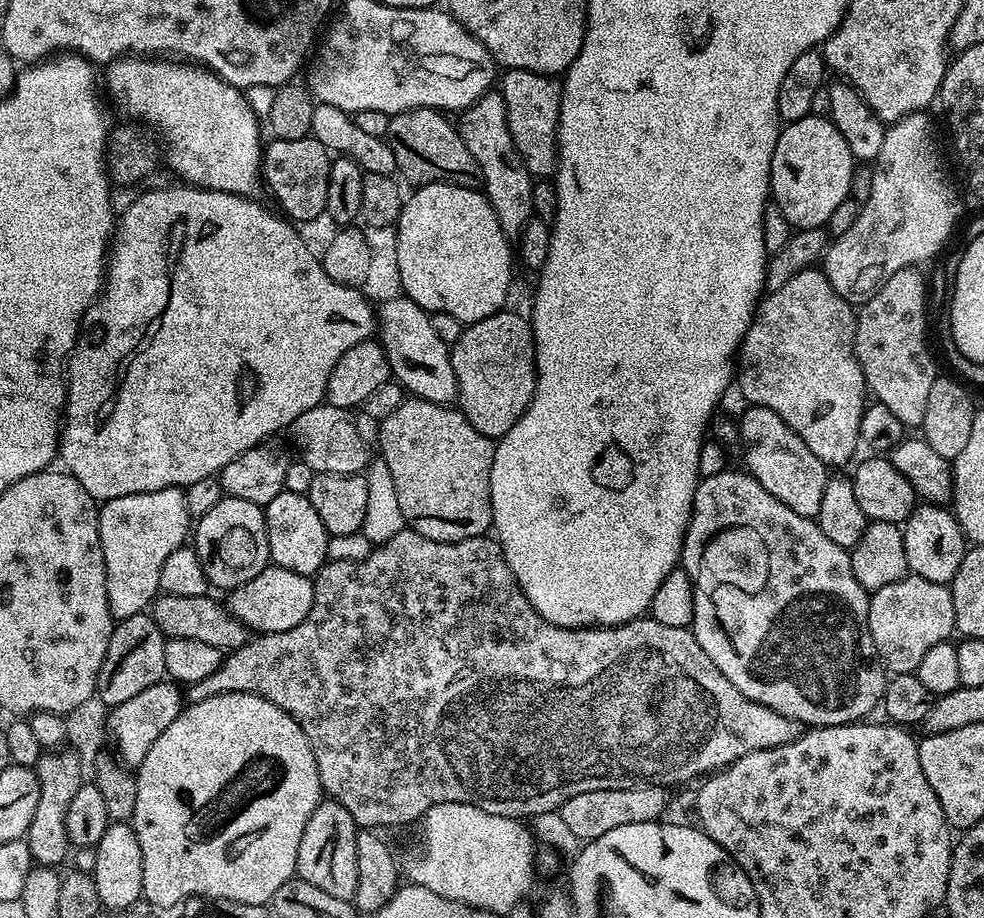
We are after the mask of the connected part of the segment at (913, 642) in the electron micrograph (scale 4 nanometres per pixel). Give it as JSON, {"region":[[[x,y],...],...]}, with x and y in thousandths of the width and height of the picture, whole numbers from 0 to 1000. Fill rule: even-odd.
{"region":[[[921,626],[913,634],[904,634],[904,638],[896,638],[896,643],[885,646],[882,655],[882,681],[884,691],[888,695],[891,716],[896,720],[897,727],[907,734],[930,733],[933,721],[937,721],[937,716],[948,704],[960,700],[966,694],[963,692],[972,688],[967,642],[962,636],[941,634],[941,630]]]}

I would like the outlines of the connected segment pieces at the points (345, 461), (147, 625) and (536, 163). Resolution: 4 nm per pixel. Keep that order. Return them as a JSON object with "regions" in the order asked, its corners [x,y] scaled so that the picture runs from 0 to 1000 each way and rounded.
{"regions":[[[[330,438],[305,451],[293,467],[294,474],[298,475],[302,488],[307,492],[306,504],[315,508],[319,516],[363,517],[375,509],[378,496],[365,464],[357,453],[355,446]]],[[[143,669],[121,676],[112,691],[112,704],[108,704],[108,717],[100,734],[98,758],[109,769],[117,769],[144,756],[148,747],[157,747],[168,740],[169,708],[167,687],[153,670]]],[[[517,74],[507,84],[506,99],[512,103],[512,110],[514,111],[514,131],[516,141],[520,146],[520,154],[529,170],[533,171],[537,180],[537,186],[545,194],[560,193],[567,183],[567,145],[571,114],[575,109],[574,101],[571,99],[570,88],[564,83],[552,83],[539,76]]]]}

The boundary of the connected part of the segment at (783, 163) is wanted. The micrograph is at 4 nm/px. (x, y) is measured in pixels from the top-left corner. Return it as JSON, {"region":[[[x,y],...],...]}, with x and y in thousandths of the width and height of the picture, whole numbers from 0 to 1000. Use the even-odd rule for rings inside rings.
{"region":[[[822,124],[819,129],[811,129],[804,133],[798,134],[793,141],[793,149],[787,159],[787,172],[783,181],[783,214],[787,219],[788,225],[795,229],[795,233],[805,243],[806,249],[814,248],[837,248],[841,243],[843,233],[848,233],[848,229],[852,229],[852,224],[856,224],[856,220],[863,217],[865,207],[865,192],[868,182],[868,171],[864,168],[864,159],[860,159],[860,150],[856,150],[856,146],[852,146],[852,142],[846,136],[841,126],[826,126]]]}

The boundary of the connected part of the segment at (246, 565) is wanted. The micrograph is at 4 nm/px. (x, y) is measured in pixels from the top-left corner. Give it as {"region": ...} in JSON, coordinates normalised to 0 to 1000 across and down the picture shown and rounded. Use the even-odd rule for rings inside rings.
{"region":[[[228,540],[209,560],[202,563],[197,571],[197,596],[201,608],[205,612],[205,621],[209,625],[212,637],[216,642],[229,641],[235,643],[254,634],[266,622],[273,618],[274,607],[272,603],[272,583],[270,582],[270,569],[268,568],[268,553],[258,547],[250,547],[250,542],[238,542]]]}

